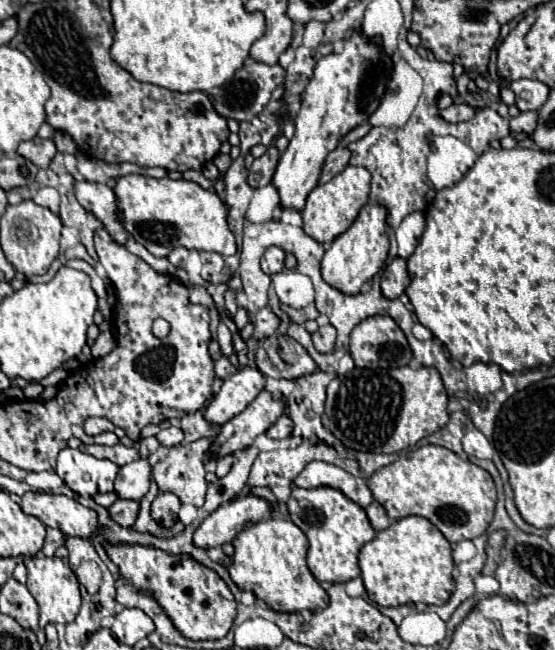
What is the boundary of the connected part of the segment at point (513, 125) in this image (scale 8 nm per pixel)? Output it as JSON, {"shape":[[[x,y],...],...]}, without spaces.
{"shape":[[[520,112],[518,116],[510,118],[510,132],[512,136],[516,134],[532,134],[536,128],[538,114],[536,112]]]}

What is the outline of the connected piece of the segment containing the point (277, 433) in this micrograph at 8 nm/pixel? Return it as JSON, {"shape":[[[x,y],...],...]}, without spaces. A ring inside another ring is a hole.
{"shape":[[[282,414],[282,416],[266,430],[266,436],[268,436],[268,438],[274,438],[274,440],[284,440],[284,438],[290,436],[290,432],[292,432],[292,420],[290,420],[286,414]]]}

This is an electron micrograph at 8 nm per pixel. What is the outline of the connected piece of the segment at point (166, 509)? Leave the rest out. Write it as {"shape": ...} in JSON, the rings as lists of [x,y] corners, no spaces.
{"shape":[[[160,492],[152,502],[152,518],[162,526],[172,526],[176,522],[178,508],[180,508],[180,500],[174,494]]]}

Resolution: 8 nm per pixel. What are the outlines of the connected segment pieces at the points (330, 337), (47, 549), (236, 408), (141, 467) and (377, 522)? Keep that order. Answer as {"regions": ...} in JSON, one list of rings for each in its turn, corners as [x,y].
{"regions":[[[[330,324],[320,326],[312,334],[312,342],[314,342],[314,346],[316,346],[318,352],[332,352],[334,350],[334,342],[336,342],[336,330],[334,330],[334,326],[330,326]]],[[[48,528],[46,530],[46,540],[44,540],[44,546],[42,546],[42,554],[44,556],[54,556],[56,548],[64,544],[64,534],[60,530],[54,530],[54,528]]],[[[246,366],[242,370],[236,370],[224,380],[220,392],[206,408],[206,420],[222,426],[224,422],[244,412],[246,406],[264,390],[264,386],[266,376],[258,368]]],[[[136,460],[132,464],[126,464],[120,468],[118,478],[114,482],[114,492],[118,498],[128,498],[128,500],[142,500],[146,490],[150,488],[150,462],[148,460]]],[[[372,502],[368,508],[366,508],[366,514],[368,514],[368,520],[372,524],[372,528],[378,532],[378,530],[384,530],[390,526],[390,518],[386,516],[386,510],[378,504],[378,502]]]]}

